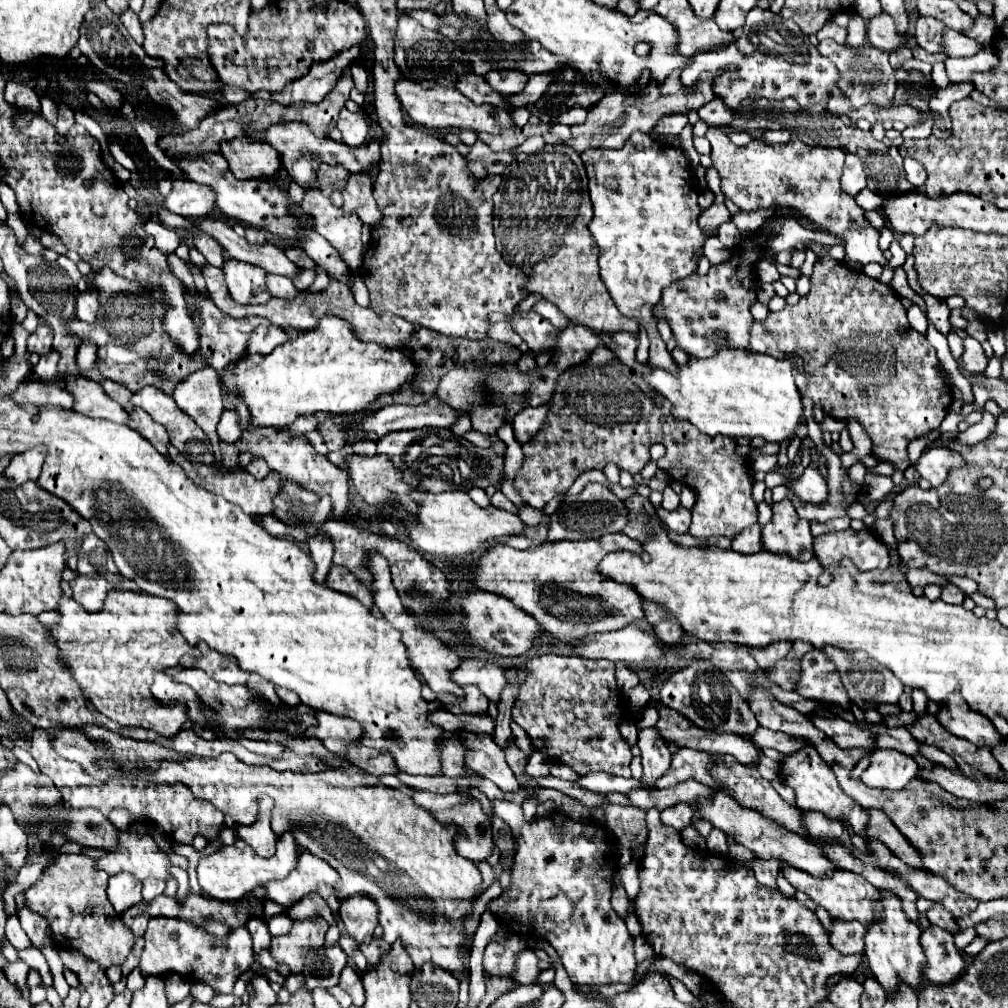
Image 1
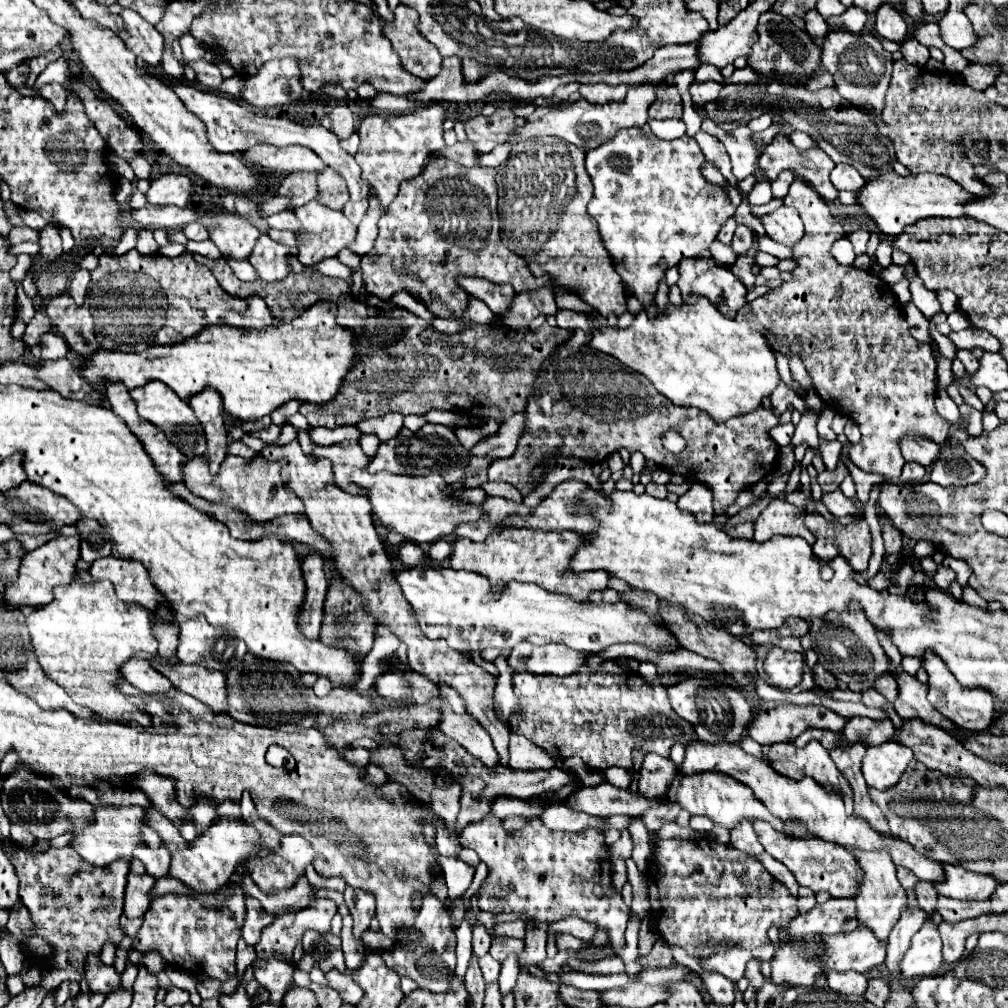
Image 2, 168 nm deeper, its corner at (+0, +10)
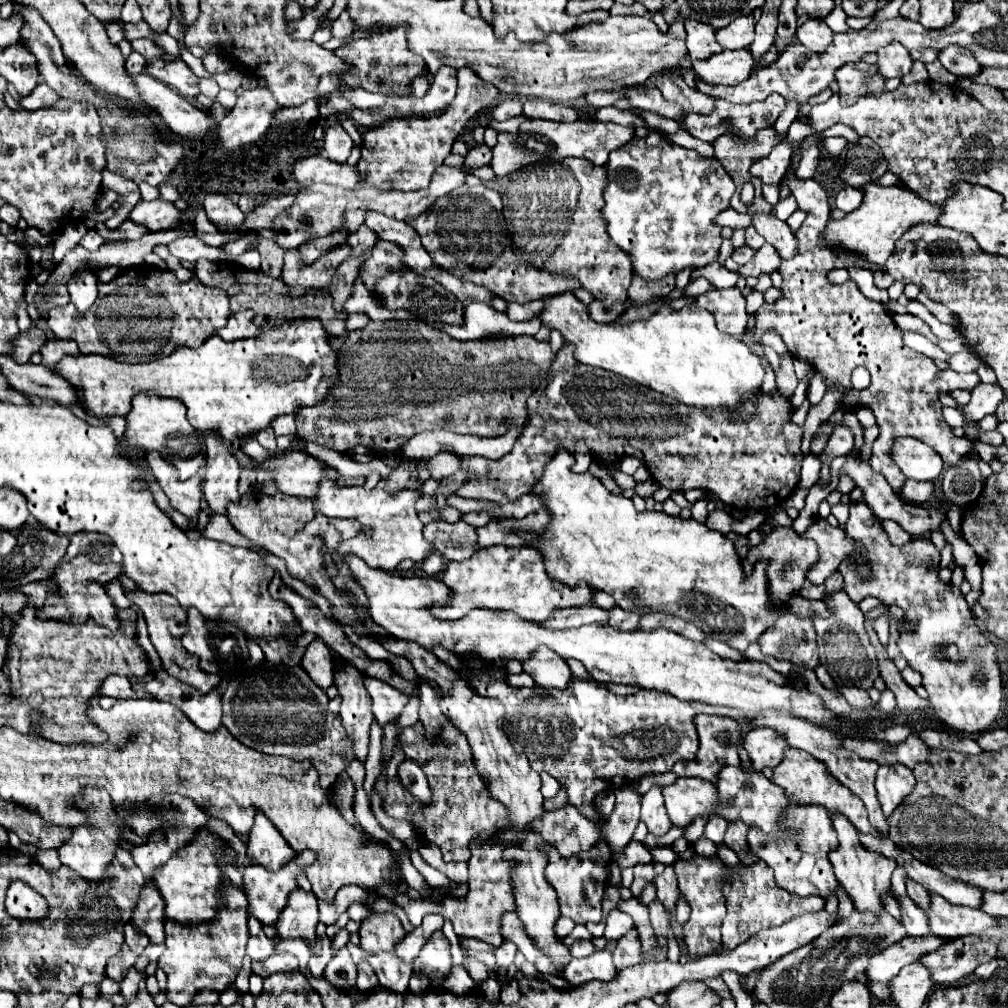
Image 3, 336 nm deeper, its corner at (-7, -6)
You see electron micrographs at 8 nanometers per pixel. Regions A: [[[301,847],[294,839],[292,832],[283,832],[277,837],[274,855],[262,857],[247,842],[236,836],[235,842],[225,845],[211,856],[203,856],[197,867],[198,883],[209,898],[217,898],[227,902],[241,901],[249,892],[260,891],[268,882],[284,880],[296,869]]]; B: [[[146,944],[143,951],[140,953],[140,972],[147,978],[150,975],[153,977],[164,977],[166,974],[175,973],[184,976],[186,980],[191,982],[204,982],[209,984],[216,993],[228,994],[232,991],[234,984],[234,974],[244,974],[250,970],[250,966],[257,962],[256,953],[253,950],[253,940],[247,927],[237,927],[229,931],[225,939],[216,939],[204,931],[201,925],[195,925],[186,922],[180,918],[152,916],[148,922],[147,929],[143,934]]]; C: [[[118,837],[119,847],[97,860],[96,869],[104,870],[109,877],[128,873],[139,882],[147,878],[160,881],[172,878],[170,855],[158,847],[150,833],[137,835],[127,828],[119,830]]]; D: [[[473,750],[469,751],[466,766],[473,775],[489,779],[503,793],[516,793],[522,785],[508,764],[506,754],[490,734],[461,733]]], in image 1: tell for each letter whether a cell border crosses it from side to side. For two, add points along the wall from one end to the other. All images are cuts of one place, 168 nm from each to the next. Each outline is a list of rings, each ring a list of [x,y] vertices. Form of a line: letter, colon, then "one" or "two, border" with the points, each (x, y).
A: one
B: one
C: one
D: one

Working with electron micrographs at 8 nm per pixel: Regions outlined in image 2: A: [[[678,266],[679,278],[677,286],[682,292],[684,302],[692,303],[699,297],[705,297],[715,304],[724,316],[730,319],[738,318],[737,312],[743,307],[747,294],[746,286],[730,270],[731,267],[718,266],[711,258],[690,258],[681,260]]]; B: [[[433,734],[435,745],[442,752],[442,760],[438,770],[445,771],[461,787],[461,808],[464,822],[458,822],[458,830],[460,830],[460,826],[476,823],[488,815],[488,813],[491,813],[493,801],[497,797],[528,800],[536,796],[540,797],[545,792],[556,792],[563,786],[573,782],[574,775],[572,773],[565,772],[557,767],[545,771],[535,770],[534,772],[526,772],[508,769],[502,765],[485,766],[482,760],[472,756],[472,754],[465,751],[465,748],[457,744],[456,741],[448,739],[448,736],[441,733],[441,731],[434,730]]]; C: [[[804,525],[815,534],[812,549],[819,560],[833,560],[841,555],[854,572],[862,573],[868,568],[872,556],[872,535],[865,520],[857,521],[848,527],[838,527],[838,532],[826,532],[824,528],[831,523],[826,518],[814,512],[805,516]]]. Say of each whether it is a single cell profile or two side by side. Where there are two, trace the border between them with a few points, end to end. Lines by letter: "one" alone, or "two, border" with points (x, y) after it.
A: one
B: one
C: one

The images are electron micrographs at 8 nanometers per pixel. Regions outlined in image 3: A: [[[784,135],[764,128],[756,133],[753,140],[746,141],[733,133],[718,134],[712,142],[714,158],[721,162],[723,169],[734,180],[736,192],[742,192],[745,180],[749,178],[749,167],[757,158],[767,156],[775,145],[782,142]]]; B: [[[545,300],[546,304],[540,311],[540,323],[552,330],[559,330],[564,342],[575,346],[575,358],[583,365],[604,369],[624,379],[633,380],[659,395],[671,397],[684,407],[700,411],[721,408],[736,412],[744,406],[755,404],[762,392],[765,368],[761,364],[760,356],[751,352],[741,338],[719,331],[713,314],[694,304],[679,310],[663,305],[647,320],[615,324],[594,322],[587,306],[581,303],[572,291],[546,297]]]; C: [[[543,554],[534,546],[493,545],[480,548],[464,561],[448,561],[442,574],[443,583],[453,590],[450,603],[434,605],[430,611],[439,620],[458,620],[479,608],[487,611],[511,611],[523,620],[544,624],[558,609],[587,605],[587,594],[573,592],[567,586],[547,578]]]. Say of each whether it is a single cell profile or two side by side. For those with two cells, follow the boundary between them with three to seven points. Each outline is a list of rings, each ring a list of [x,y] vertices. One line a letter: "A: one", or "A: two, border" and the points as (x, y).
A: one
B: one
C: one

